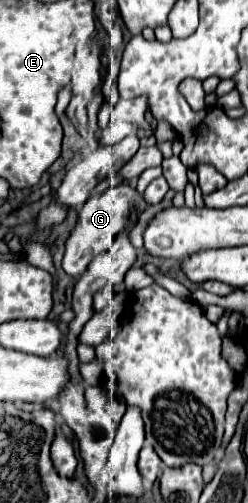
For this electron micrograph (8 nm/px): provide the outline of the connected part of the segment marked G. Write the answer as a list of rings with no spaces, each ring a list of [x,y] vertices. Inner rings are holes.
[[[121,183],[115,185],[115,187],[109,187],[106,191],[103,191],[103,193],[93,195],[93,197],[89,197],[89,199],[85,201],[85,205],[79,209],[77,223],[75,223],[75,227],[71,229],[69,239],[67,239],[67,243],[65,243],[63,269],[65,269],[65,273],[71,275],[71,277],[81,277],[81,275],[87,271],[89,263],[91,263],[97,255],[105,253],[105,251],[111,247],[111,243],[115,241],[115,237],[119,237],[119,233],[129,231],[136,225],[137,222],[132,221],[130,216],[133,214],[140,216],[141,213],[149,207],[149,205],[143,201],[143,197],[141,197],[135,189],[131,189],[129,183]],[[103,193],[105,193],[105,195],[111,195],[111,199],[103,199]]]

